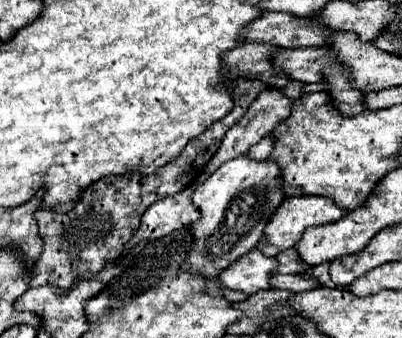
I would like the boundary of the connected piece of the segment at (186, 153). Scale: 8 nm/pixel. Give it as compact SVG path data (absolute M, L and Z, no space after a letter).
M250 79L236 81L236 89L232 89L232 97L236 97L232 113L212 123L200 137L188 141L188 145L172 161L172 165L166 163L160 169L156 169L152 175L132 173L128 177L116 177L116 175L104 177L94 185L90 185L84 191L82 199L64 215L48 209L36 211L36 223L40 225L40 237L44 237L44 249L32 269L32 287L48 283L60 289L72 289L72 285L76 285L76 277L90 277L90 275L94 277L96 273L100 273L100 269L104 269L108 261L118 259L122 255L124 243L138 229L140 217L148 209L148 205L164 197L172 197L172 193L178 193L180 189L184 189L184 185L190 185L208 165L212 155L218 151L226 131L236 121L240 121L250 103L264 89L266 85L262 81L250 81Z

